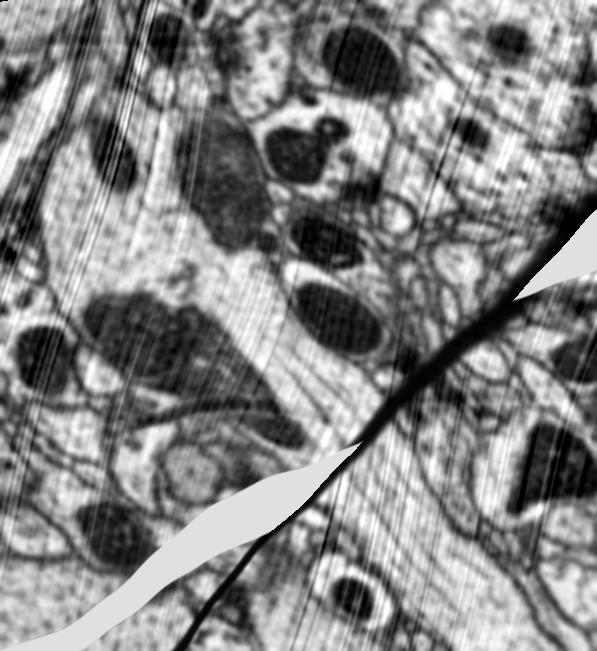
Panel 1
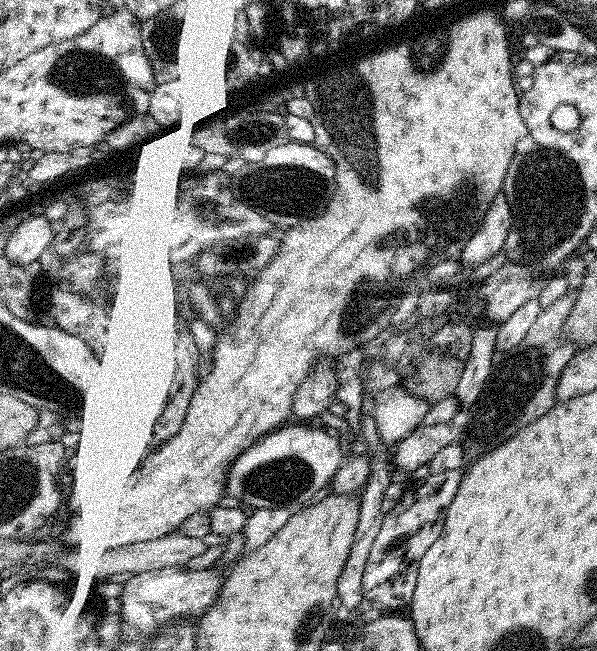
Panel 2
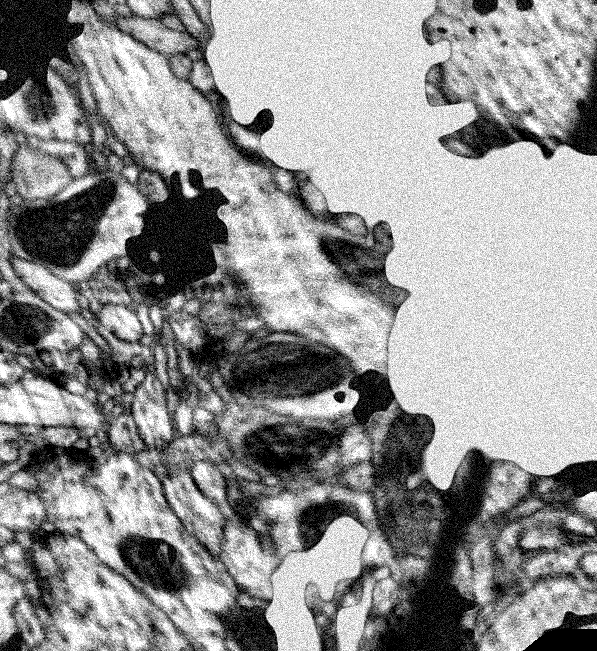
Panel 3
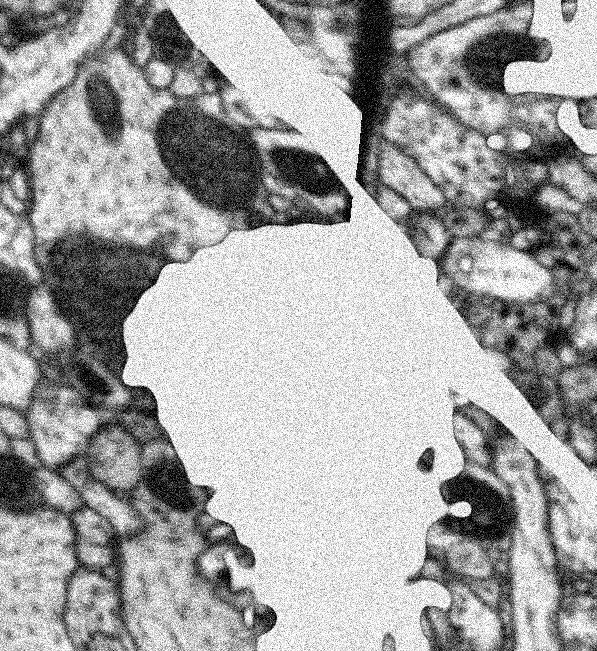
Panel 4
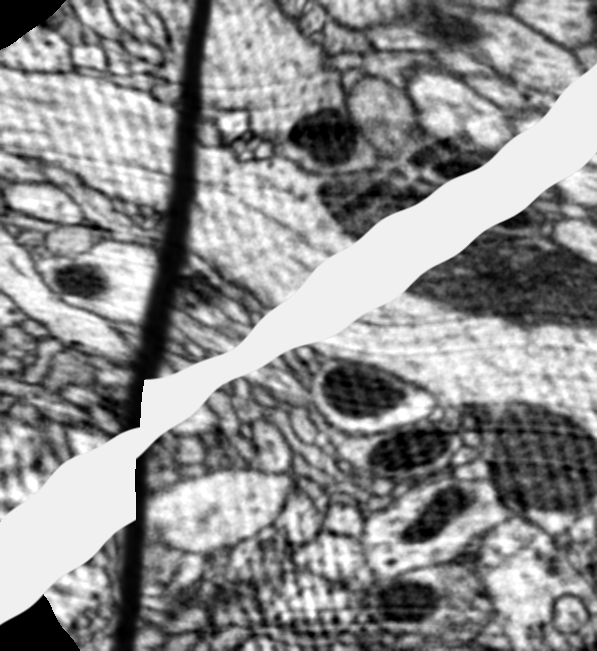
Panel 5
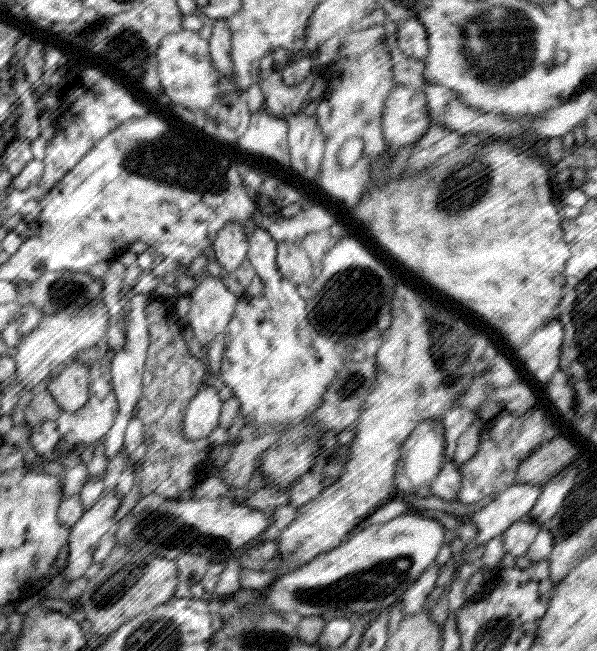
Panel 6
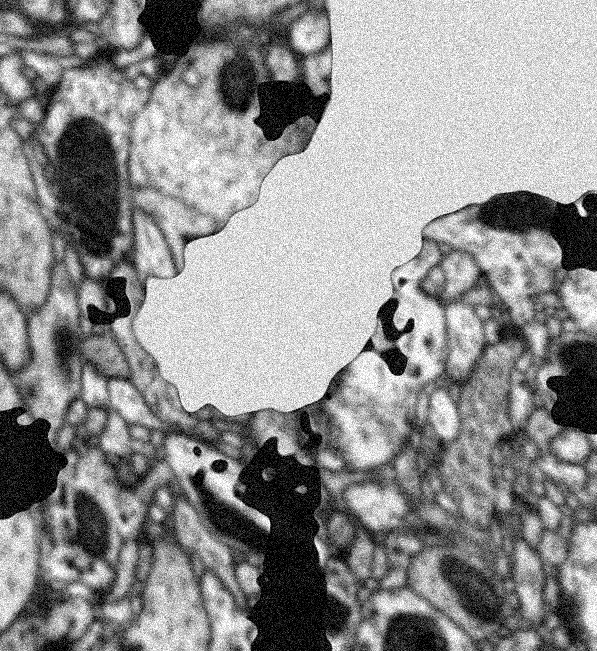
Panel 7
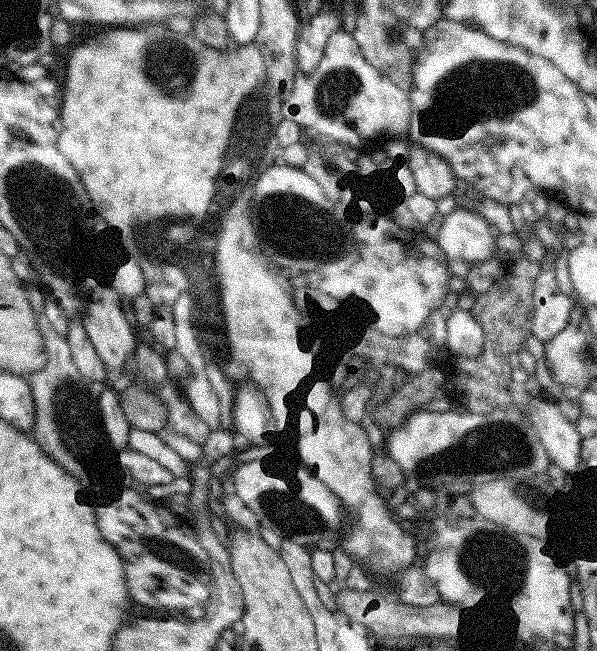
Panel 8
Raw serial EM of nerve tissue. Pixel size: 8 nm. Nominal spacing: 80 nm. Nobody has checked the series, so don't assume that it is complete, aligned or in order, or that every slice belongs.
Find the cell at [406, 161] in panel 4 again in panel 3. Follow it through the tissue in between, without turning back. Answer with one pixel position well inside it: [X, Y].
[185, 498]

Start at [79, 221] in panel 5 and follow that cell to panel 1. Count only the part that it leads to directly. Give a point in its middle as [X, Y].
[593, 600]

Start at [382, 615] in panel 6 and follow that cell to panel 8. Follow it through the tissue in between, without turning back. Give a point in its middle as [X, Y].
[344, 650]

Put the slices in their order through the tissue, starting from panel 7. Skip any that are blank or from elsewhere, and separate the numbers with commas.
7, 6, 8, 2, 3, 1, 4, 5

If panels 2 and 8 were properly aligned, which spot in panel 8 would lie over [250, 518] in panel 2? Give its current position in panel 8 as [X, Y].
[308, 556]

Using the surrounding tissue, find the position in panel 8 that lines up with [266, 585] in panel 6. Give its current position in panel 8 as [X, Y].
[373, 512]

